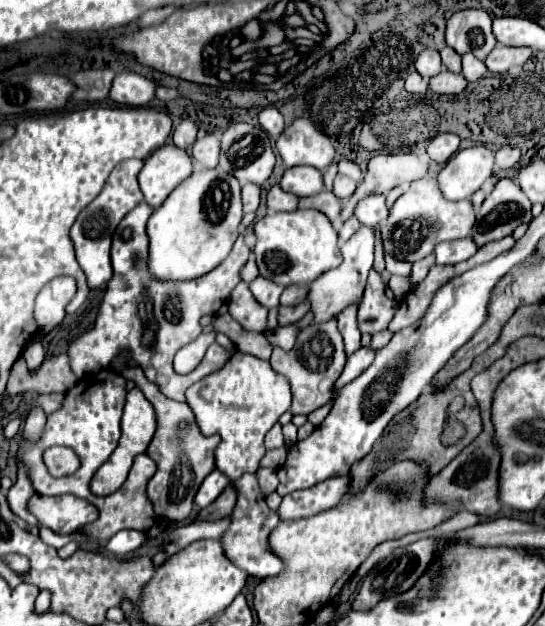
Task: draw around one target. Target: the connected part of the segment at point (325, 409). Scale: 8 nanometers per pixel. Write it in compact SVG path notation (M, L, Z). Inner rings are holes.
M329 402L328 404L310 413L307 416L308 421L312 423L315 427L319 426L323 422L324 418L326 418L326 416L329 414L330 409L332 409L332 406L332 403Z

